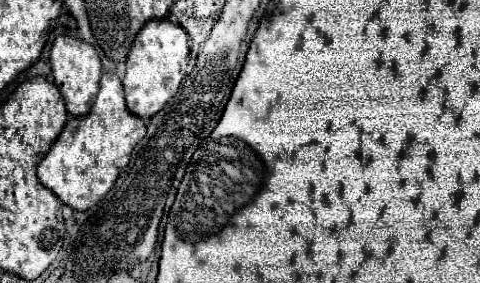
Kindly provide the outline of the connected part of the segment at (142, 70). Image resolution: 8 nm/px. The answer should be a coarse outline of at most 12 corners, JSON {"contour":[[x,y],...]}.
{"contour":[[148,21],[126,59],[128,111],[152,117],[180,89],[188,35]]}

